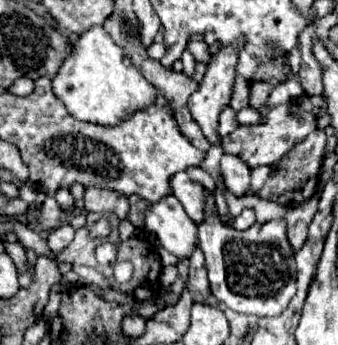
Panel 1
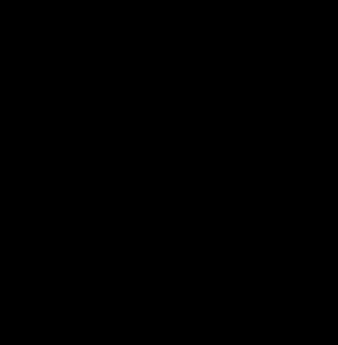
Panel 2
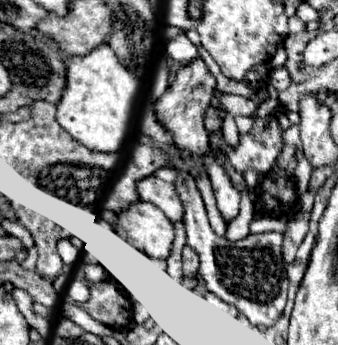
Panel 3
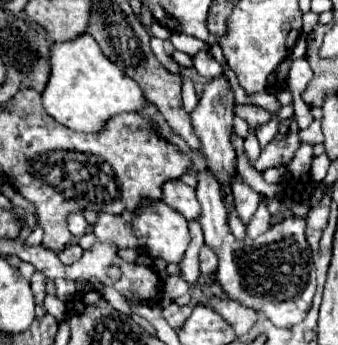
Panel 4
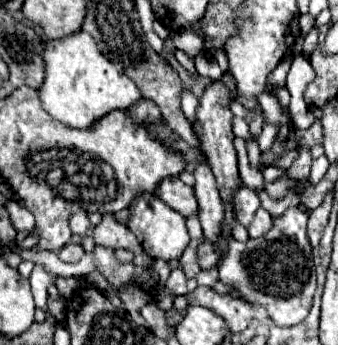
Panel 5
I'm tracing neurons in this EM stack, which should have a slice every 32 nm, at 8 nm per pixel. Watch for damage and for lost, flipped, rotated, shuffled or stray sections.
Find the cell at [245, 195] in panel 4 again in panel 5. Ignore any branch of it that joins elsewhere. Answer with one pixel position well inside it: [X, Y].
[247, 202]

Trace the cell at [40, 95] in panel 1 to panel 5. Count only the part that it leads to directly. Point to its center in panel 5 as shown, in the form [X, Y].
[55, 170]

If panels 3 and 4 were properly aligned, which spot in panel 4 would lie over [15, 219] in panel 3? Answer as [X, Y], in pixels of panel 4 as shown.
[24, 193]

